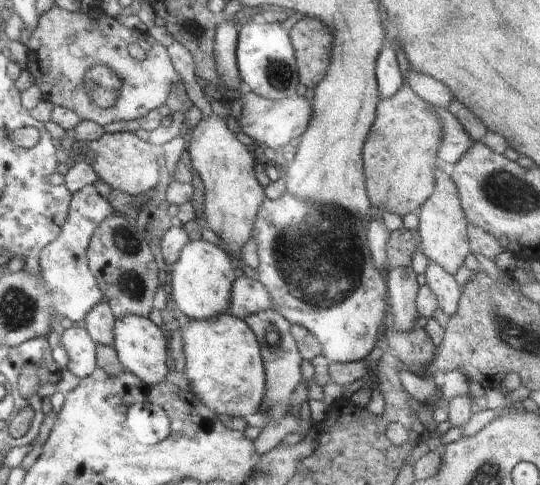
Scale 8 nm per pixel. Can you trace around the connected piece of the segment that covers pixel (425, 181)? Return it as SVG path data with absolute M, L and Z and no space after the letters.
M407 82L395 98L379 101L377 120L375 130L371 130L371 142L363 152L363 158L367 158L367 194L371 194L371 202L379 212L405 216L433 194L433 168L442 140L442 122Z

